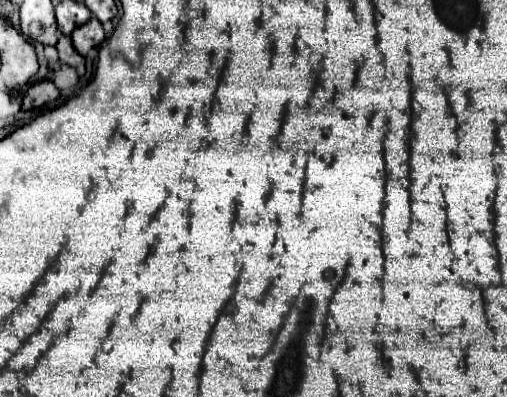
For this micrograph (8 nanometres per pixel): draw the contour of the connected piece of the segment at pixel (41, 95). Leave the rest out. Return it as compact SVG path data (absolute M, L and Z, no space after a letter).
M42 80L42 82L36 82L32 84L28 90L26 90L26 96L24 96L24 102L22 102L22 110L32 110L32 108L40 108L52 100L58 98L58 88L50 82L50 80Z

